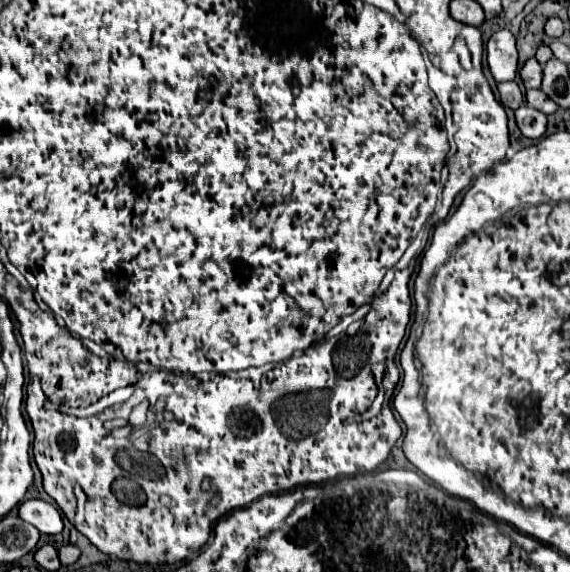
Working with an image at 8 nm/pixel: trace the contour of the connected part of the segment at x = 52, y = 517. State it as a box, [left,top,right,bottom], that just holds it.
[19,500,63,534]

